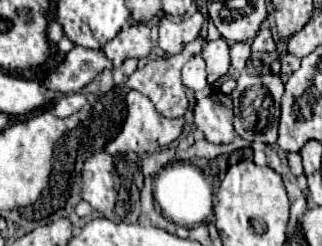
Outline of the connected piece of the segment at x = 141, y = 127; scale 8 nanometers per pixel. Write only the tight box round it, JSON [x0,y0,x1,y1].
[104,90,184,154]

